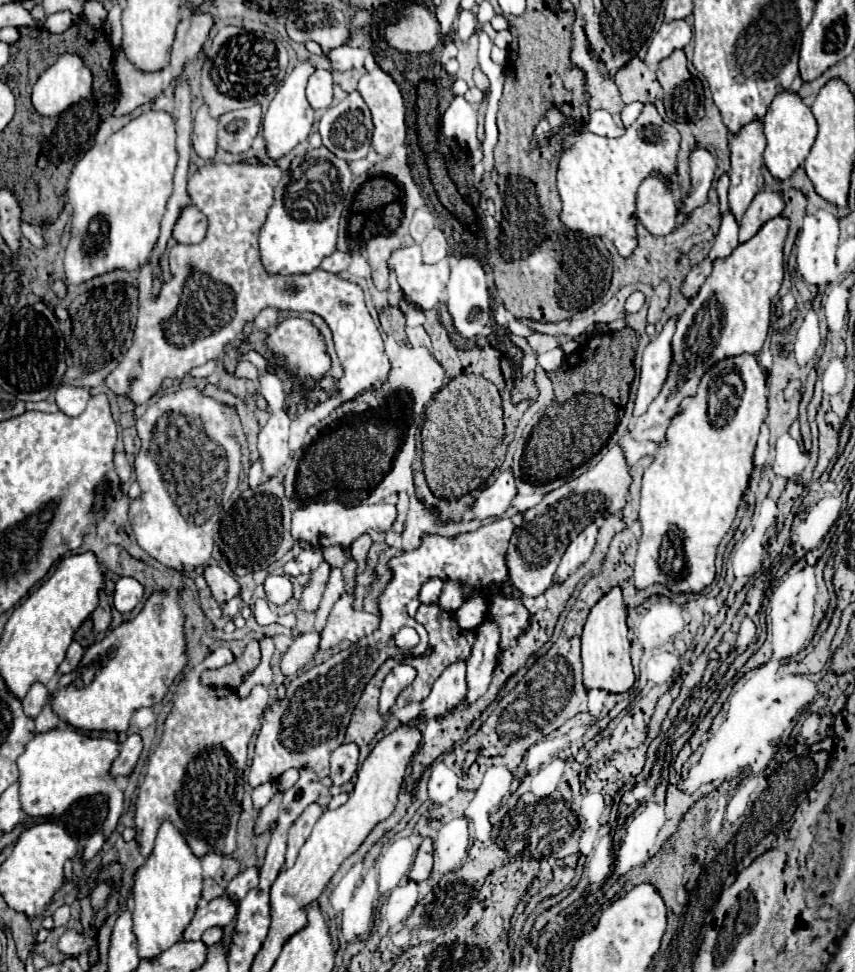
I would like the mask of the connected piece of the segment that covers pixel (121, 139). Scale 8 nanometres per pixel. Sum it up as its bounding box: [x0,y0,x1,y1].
[65,112,177,284]

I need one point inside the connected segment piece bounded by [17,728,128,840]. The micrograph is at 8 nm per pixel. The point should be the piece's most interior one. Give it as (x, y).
(58, 767)

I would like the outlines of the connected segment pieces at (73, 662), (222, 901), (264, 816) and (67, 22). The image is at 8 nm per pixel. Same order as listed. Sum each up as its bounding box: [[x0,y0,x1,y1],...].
[[57,642,85,676],[183,896,237,940],[253,792,281,836],[45,10,81,34]]

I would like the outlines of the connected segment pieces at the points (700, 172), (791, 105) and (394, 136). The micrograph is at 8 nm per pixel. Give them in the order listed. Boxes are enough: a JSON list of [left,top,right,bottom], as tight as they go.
[[681,146,715,214],[763,92,817,180],[359,68,407,156]]

